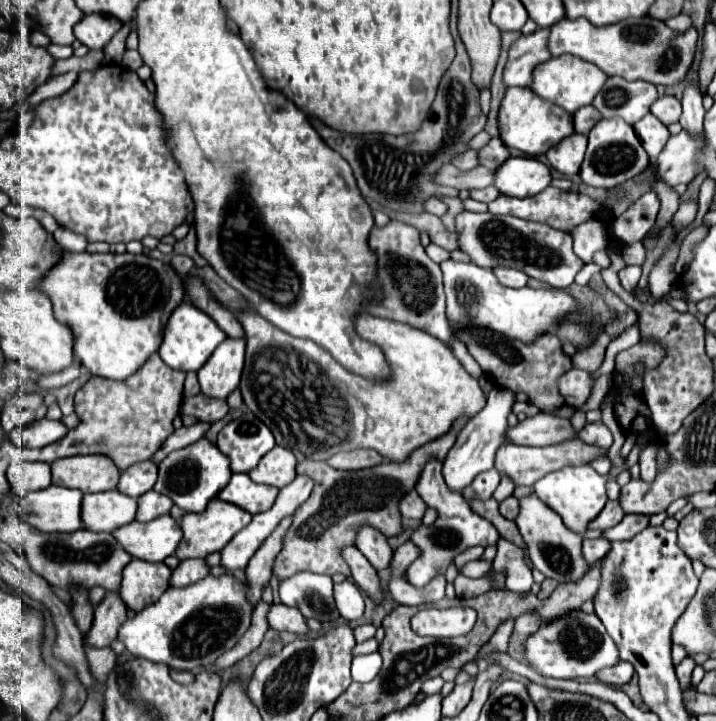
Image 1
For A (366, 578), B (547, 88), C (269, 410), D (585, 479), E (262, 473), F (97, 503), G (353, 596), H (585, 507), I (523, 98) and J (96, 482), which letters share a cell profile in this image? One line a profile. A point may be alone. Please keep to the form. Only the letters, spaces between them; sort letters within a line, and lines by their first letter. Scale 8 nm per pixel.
A
B
C
D H
E
F
G
I
J

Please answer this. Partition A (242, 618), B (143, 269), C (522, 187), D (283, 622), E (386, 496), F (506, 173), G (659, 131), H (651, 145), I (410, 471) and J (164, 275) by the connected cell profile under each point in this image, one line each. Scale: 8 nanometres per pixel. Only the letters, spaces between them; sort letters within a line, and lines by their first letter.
A
B J
C F
D
E I
G H

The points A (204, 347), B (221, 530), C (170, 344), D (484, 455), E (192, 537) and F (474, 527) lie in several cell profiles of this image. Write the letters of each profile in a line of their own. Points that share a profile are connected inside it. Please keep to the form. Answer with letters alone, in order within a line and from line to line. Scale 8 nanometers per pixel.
A C
B E
D
F

